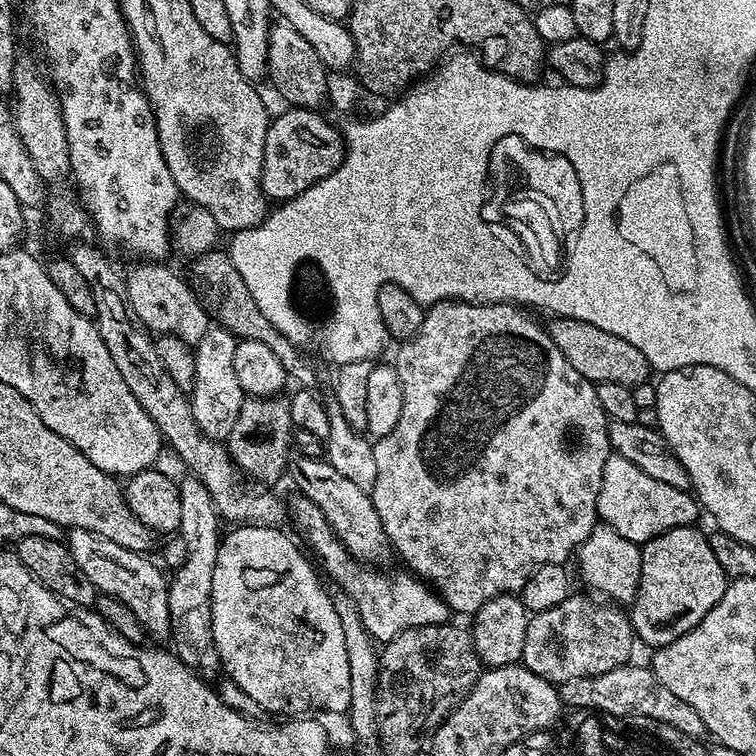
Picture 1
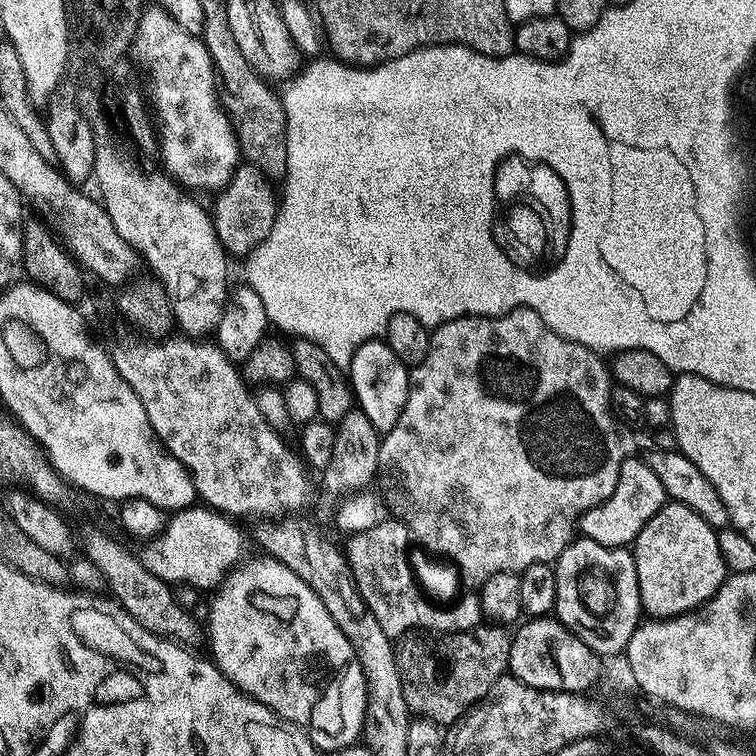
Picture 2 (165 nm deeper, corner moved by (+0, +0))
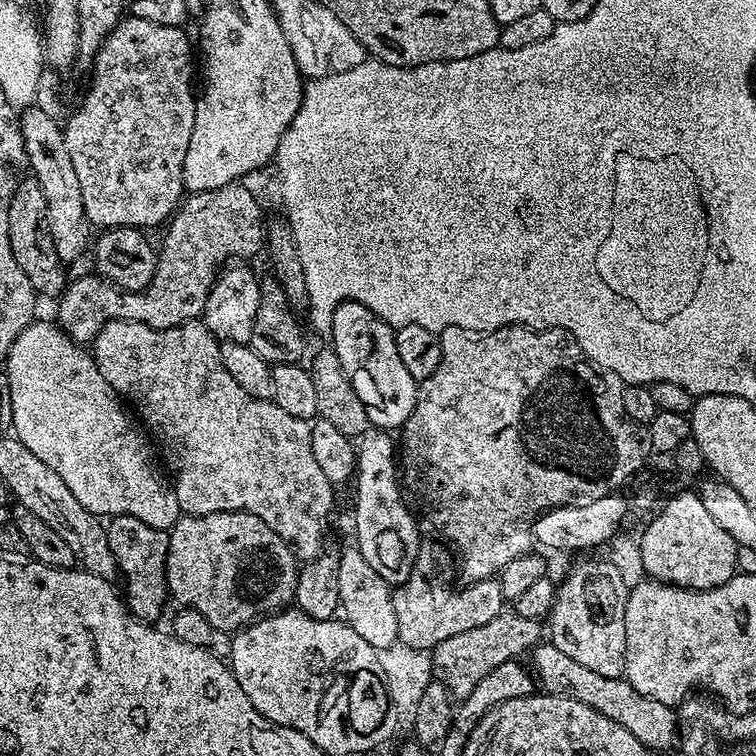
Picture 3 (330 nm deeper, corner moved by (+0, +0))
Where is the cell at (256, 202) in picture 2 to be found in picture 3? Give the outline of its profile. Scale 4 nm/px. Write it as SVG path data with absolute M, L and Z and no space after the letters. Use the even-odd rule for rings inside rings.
M233 182L218 190L189 195L181 203L163 229L164 241L158 244L154 278L150 286L146 286L141 292L121 292L116 285L105 282L96 274L80 276L73 284L71 281L58 297L60 309L57 310L55 319L60 329L77 344L88 346L95 340L107 320L129 320L151 328L173 328L185 324L188 320L200 320L204 315L206 298L210 298L212 283L221 269L229 262L248 262L248 259L259 248L261 251L266 244L266 219L264 220L263 214L260 213L260 206L252 197L251 190L243 188L244 186L243 183Z

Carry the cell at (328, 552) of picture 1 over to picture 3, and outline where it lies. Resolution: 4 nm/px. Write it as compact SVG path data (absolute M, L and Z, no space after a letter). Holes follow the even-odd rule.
M421 547L416 556L416 567L406 582L392 593L399 643L431 650L446 642L446 638L474 630L474 626L483 626L490 618L505 611L506 601L499 579L474 580L463 586L465 588L452 588L451 582L444 577L444 560L438 549Z

